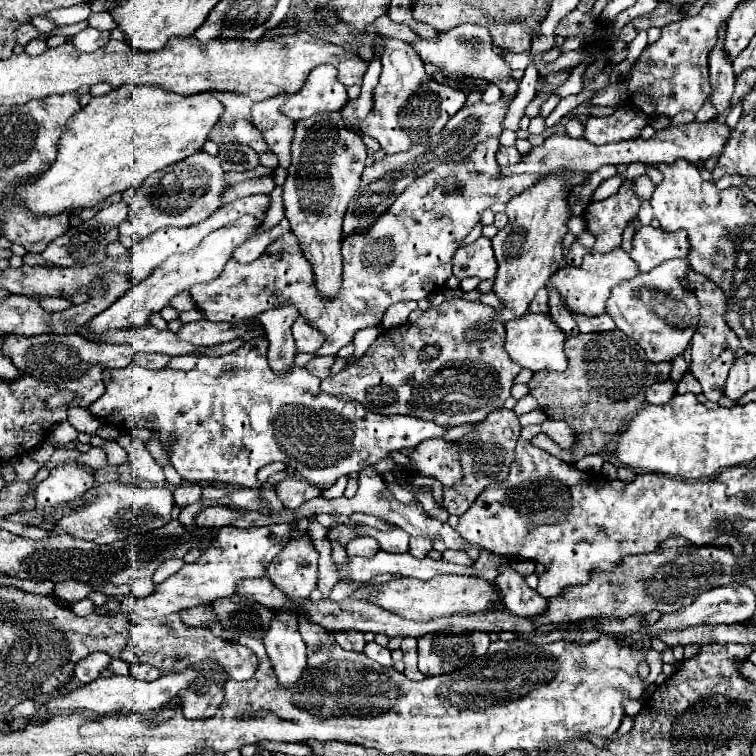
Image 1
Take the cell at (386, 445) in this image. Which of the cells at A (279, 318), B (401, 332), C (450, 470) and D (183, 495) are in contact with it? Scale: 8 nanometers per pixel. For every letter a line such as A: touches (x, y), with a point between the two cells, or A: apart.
A: touches (268, 359)
B: touches (398, 414)
C: touches (427, 439)
D: touches (191, 482)

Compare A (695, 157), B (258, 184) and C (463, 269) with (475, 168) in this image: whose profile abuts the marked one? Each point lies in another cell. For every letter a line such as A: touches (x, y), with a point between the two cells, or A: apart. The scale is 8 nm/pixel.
A: touches (519, 173)
B: apart
C: touches (452, 259)

